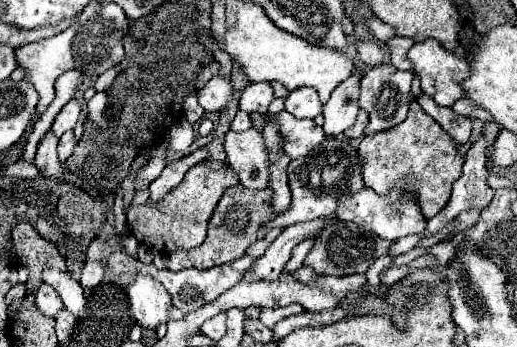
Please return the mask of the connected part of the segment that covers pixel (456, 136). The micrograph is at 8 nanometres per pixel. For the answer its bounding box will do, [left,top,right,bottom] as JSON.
[417,92,471,144]

